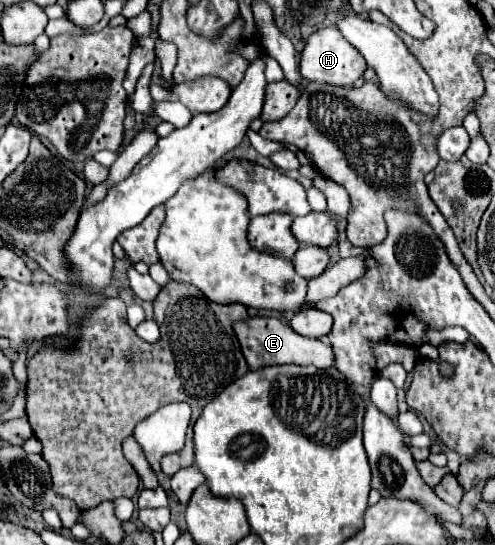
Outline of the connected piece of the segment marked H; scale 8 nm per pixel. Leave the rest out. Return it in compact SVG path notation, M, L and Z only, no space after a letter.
M321 28L313 32L301 52L301 76L305 80L317 80L327 82L335 86L351 86L367 68L367 62L363 62L363 56L339 34L337 28Z

